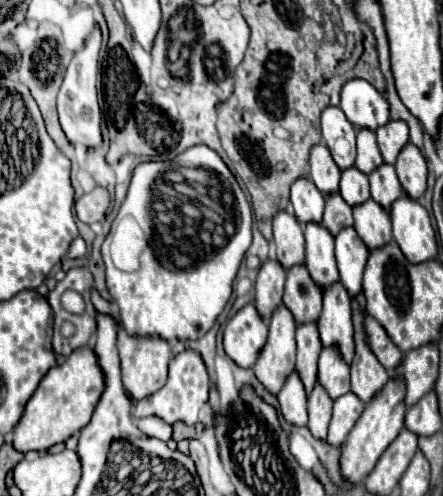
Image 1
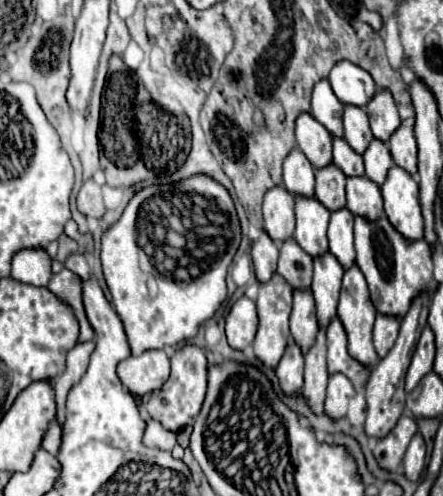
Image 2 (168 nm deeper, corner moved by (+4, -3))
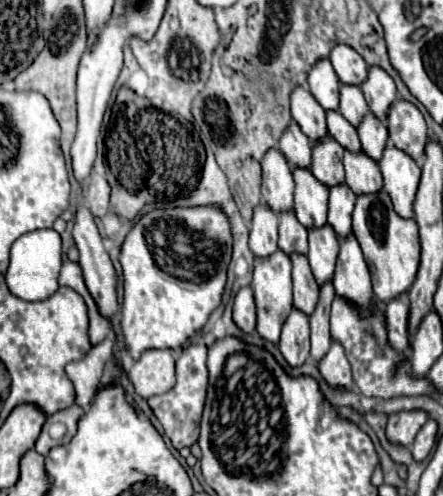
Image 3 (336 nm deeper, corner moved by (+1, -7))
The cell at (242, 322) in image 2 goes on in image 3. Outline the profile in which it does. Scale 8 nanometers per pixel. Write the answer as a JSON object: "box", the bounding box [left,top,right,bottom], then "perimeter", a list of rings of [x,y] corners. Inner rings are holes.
{"box":[232,287,256,333],"perimeter":[[[244,287],[238,291],[238,295],[234,299],[232,319],[240,327],[242,333],[254,333],[256,331],[256,307],[254,307],[254,297],[252,297],[250,287]]]}

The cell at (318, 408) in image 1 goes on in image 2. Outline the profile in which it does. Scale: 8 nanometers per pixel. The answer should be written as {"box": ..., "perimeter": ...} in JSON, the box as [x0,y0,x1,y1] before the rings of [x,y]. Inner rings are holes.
{"box":[303,327,327,413],"perimeter":[[[319,327],[315,343],[305,353],[305,387],[303,393],[315,413],[323,413],[325,389],[327,389],[327,347],[325,347],[325,329]]]}

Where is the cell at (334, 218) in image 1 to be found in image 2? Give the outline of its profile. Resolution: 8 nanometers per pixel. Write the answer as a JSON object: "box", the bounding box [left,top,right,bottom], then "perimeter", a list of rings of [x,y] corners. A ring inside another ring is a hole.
{"box":[315,163,345,211],"perimeter":[[[331,163],[331,167],[321,167],[319,171],[315,171],[315,197],[329,211],[335,211],[345,205],[345,175],[343,171],[339,171],[339,167],[335,167],[335,163]]]}

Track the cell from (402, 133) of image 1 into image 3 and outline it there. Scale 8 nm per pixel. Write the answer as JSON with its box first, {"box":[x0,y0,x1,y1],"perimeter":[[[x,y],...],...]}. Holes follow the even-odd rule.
{"box":[360,67,398,119],"perimeter":[[[372,67],[366,83],[362,83],[360,89],[362,89],[362,93],[366,97],[366,103],[368,103],[370,111],[374,113],[374,117],[386,119],[388,111],[390,111],[390,105],[398,97],[396,85],[390,79],[390,75],[386,75],[386,71],[382,71],[380,67]]]}

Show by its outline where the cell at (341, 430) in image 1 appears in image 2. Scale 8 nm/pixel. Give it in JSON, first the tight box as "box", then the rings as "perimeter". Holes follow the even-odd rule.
{"box":[325,373,355,419],"perimeter":[[[343,373],[331,375],[325,395],[325,413],[331,415],[333,419],[343,417],[347,413],[347,403],[353,395],[355,395],[355,387]]]}

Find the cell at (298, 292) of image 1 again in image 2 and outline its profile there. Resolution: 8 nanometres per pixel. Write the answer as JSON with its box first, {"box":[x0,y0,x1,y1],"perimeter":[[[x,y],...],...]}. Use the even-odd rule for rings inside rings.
{"box":[277,237,313,289],"perimeter":[[[293,237],[279,243],[277,273],[283,275],[293,289],[309,289],[311,285],[313,259],[295,243]]]}

